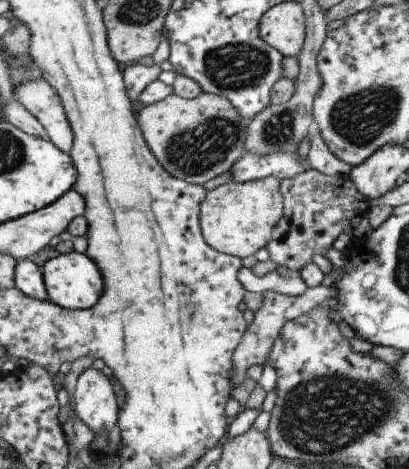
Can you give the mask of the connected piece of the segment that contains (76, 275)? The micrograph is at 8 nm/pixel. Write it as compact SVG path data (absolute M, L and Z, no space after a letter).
M76 251L61 253L57 257L47 260L42 266L42 271L50 301L63 308L90 309L103 298L103 288L105 288L103 274L99 270L99 266L95 264L95 259L89 258L87 253Z

